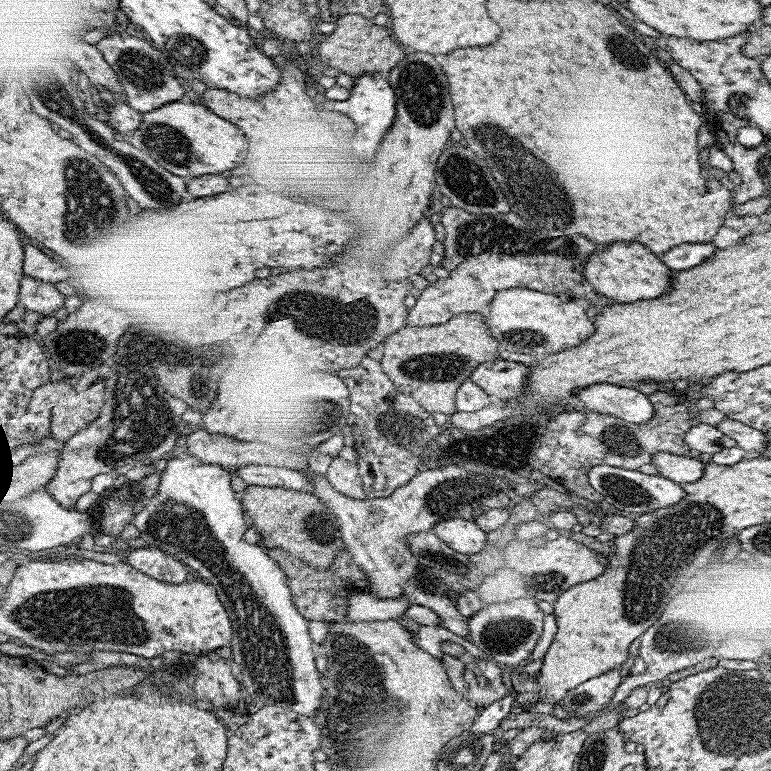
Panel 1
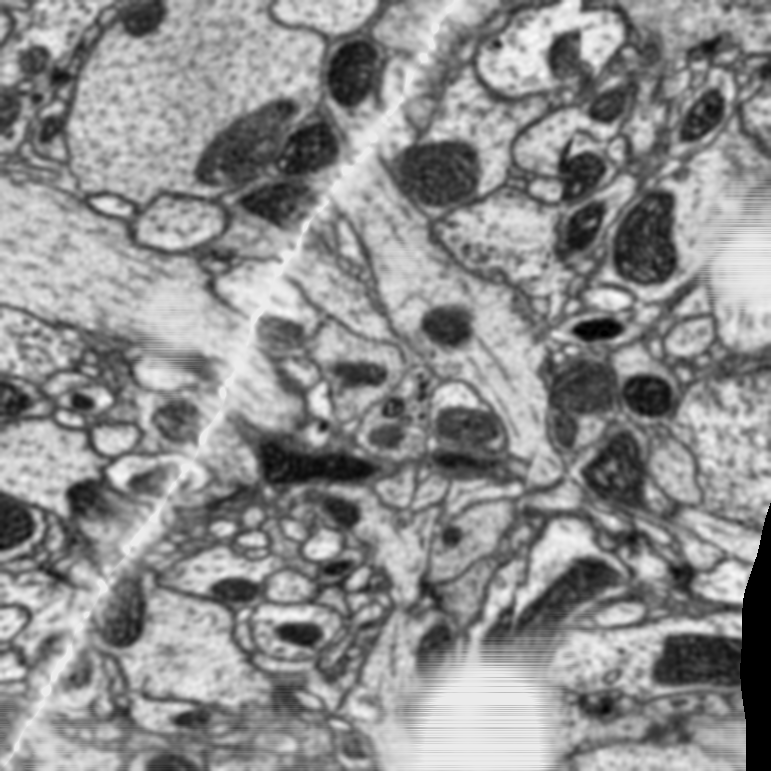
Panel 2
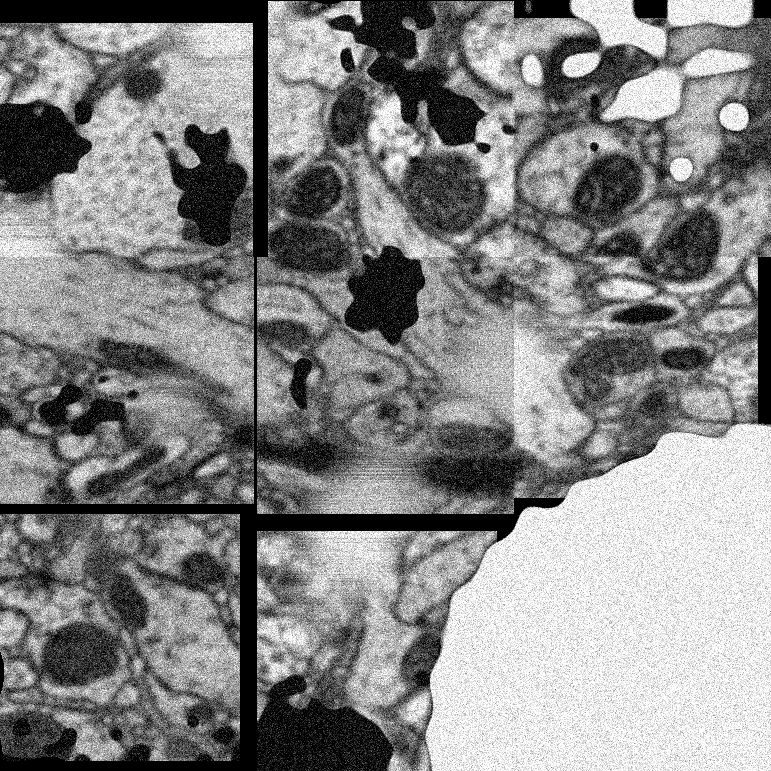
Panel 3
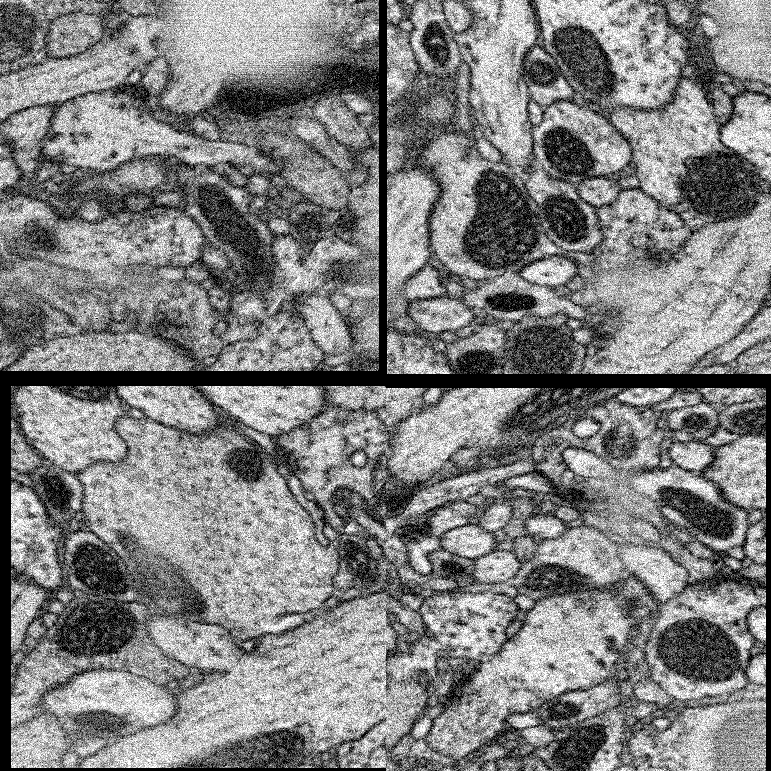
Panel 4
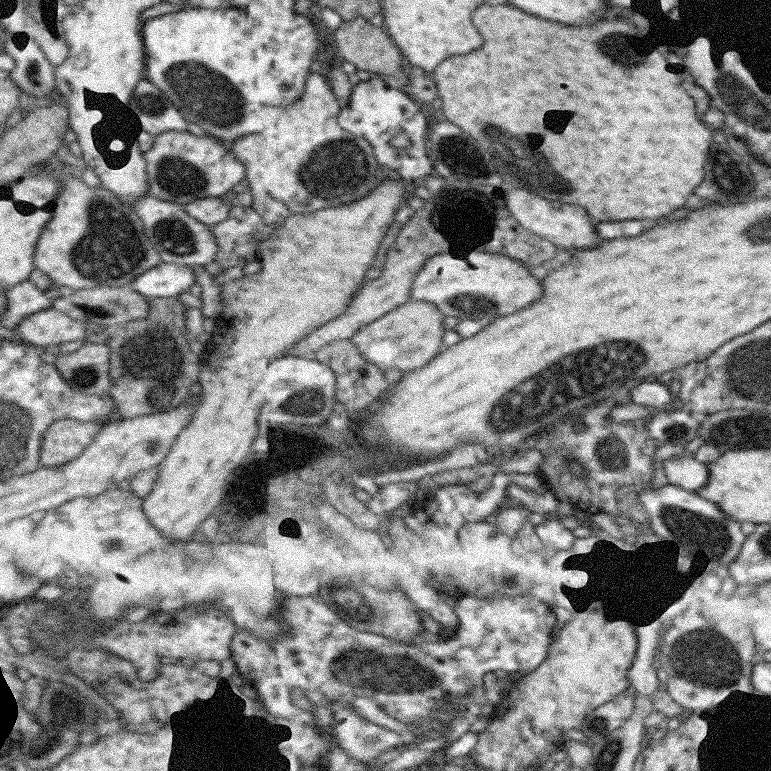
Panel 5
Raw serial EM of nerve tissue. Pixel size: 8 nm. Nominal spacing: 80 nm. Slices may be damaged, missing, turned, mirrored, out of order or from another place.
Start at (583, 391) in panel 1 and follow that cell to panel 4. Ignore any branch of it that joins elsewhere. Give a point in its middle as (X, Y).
(639, 394)

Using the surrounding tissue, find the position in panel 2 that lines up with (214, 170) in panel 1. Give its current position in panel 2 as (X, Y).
(544, 171)

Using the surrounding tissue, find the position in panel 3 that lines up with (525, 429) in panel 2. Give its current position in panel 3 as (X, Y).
(542, 425)

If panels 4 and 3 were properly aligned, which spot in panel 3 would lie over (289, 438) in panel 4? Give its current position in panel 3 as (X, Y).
(97, 57)

